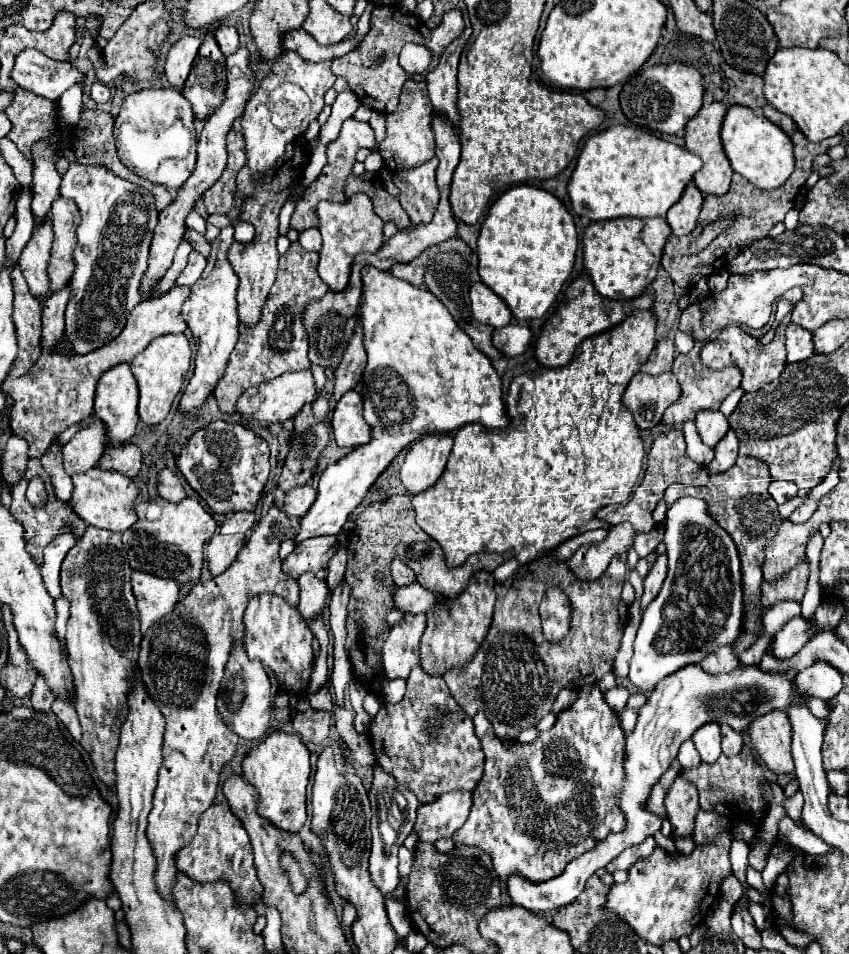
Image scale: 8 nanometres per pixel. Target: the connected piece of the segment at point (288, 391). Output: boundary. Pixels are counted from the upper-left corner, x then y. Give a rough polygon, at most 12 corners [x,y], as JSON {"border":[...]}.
{"border":[[309,369],[247,389],[237,411],[285,423],[317,395]]}

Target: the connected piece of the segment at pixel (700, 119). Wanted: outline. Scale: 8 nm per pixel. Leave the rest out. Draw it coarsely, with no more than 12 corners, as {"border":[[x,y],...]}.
{"border":[[703,105],[685,127],[685,149],[703,161],[705,195],[729,191],[733,167],[721,145],[729,105]]}

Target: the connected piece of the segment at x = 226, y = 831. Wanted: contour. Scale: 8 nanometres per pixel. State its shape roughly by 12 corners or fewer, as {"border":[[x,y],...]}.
{"border":[[227,805],[201,815],[177,869],[255,905],[249,835]]}

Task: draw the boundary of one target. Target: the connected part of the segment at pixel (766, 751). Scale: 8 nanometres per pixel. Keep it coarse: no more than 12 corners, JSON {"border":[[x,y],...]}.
{"border":[[787,713],[757,717],[747,729],[773,773],[791,773]]}

